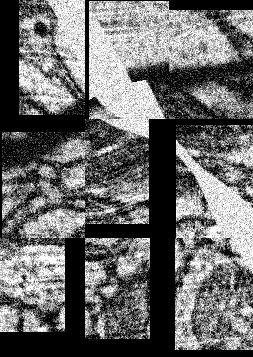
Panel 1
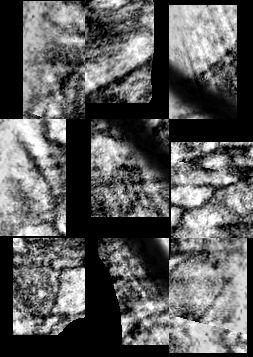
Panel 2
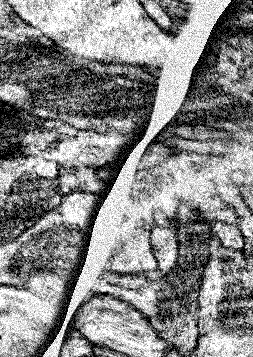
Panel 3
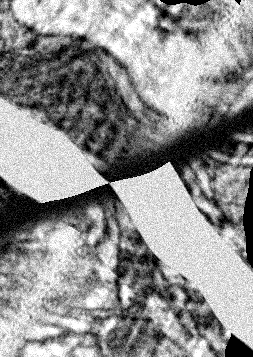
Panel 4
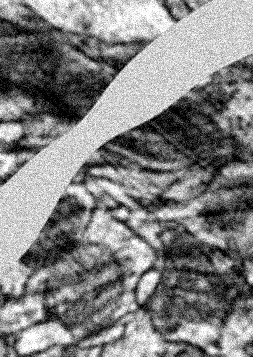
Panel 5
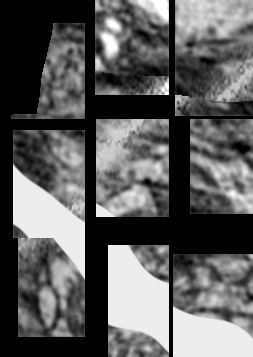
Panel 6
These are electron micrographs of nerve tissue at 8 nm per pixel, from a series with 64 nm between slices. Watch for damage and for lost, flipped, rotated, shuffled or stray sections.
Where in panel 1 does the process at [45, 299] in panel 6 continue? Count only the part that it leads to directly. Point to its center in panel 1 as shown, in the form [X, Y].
[145, 252]

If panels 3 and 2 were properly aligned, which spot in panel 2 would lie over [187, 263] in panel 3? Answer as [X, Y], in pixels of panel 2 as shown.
[43, 143]

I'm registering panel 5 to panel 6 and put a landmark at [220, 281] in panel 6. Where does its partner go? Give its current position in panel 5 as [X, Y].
[28, 291]

